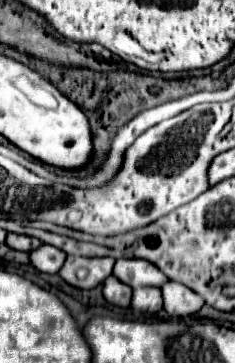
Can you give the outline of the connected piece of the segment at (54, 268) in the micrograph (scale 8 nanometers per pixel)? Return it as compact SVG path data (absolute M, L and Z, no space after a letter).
M42 244L38 250L30 252L30 262L36 270L46 274L56 274L66 260L66 254L50 244Z

